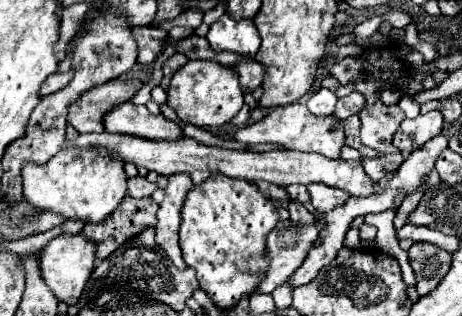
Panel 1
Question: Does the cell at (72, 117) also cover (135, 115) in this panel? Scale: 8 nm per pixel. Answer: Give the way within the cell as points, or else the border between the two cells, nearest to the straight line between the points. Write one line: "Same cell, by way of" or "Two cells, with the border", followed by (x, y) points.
Two cells, with the border (105, 131), (105, 127), (102, 123), (102, 115), (106, 111), (109, 111), (111, 108), (113, 108), (114, 105), (120, 104), (122, 101), (132, 100)

